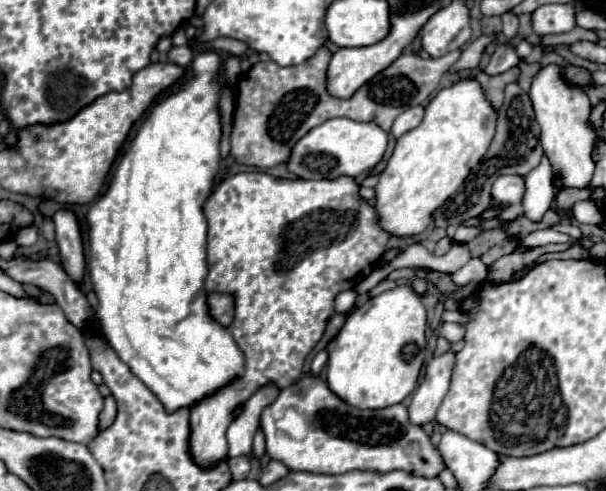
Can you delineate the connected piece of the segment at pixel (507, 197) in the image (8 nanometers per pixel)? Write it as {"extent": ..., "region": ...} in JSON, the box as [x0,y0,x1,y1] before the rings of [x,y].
{"extent":[493,176,525,206],"region":[[[499,176],[493,182],[493,200],[501,202],[505,206],[521,202],[525,192],[525,180],[521,176]]]}

